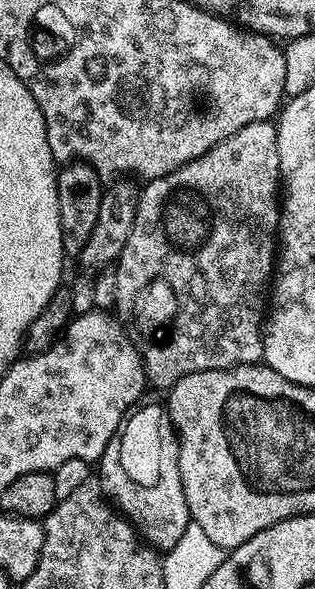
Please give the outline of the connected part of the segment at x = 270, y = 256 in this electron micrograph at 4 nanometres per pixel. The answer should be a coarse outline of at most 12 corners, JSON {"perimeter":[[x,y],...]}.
{"perimeter":[[276,124],[139,189],[121,321],[163,390],[259,364]]}

